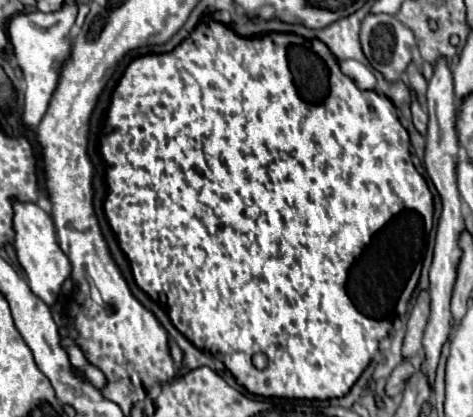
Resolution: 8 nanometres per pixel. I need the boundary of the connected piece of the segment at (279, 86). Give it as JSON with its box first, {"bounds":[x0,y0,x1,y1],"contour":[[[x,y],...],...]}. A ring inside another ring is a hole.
{"bounds":[101,16,433,400],"contour":[[[203,16],[175,50],[169,54],[139,56],[125,68],[105,114],[101,158],[105,162],[107,182],[103,210],[109,228],[115,232],[129,260],[137,286],[167,310],[173,326],[189,342],[221,358],[235,380],[251,394],[303,400],[345,396],[371,362],[379,340],[389,334],[395,316],[405,314],[425,258],[425,250],[411,250],[409,240],[405,250],[405,238],[429,238],[433,228],[433,196],[425,178],[411,162],[409,134],[403,130],[391,100],[373,90],[357,88],[355,82],[339,70],[337,60],[319,40],[307,40],[289,32],[245,38],[211,16]],[[255,352],[267,354],[267,368],[257,370],[253,366],[251,356]]]}

